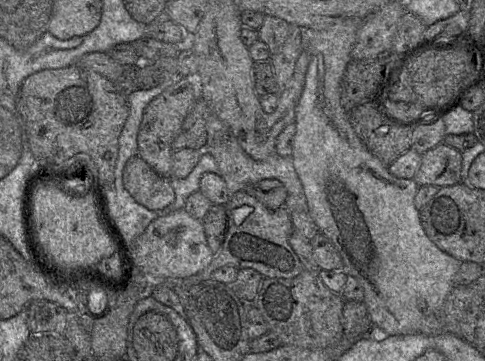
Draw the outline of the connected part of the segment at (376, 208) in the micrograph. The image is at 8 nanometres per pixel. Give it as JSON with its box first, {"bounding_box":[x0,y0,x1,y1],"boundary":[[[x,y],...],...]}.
{"bounding_box":[292,18,462,336],"boundary":[[[347,18],[345,20],[343,20],[342,22],[340,22],[339,24],[333,25],[331,27],[329,27],[328,29],[324,29],[324,30],[316,30],[316,29],[310,29],[310,28],[302,28],[303,29],[303,50],[307,51],[310,55],[310,63],[306,72],[306,76],[305,76],[305,84],[304,84],[304,88],[303,88],[303,92],[302,95],[300,97],[300,100],[296,106],[296,111],[295,111],[295,125],[296,125],[296,132],[295,132],[295,137],[294,137],[294,142],[293,142],[293,153],[292,153],[292,161],[293,161],[293,165],[294,165],[294,169],[300,179],[300,182],[302,184],[303,190],[304,190],[304,195],[307,201],[307,206],[308,206],[308,214],[311,217],[311,219],[313,220],[313,222],[315,223],[315,225],[318,228],[318,231],[322,234],[325,235],[325,237],[327,237],[335,246],[335,248],[337,249],[339,255],[341,256],[342,262],[343,262],[343,271],[345,271],[345,273],[347,275],[352,275],[353,277],[355,277],[357,279],[357,281],[359,282],[359,284],[361,285],[361,287],[363,288],[364,291],[364,296],[363,296],[363,302],[367,308],[367,311],[369,313],[370,319],[372,321],[373,324],[373,328],[376,328],[377,331],[379,331],[380,333],[382,333],[385,336],[392,336],[392,335],[407,335],[407,334],[424,334],[424,335],[438,335],[438,334],[449,334],[449,333],[443,333],[443,331],[441,331],[440,329],[440,324],[439,322],[436,320],[436,311],[443,305],[445,299],[447,298],[448,294],[451,292],[452,288],[454,287],[454,276],[457,273],[457,271],[459,270],[459,267],[461,266],[462,262],[459,261],[458,259],[452,257],[451,255],[443,252],[442,250],[440,250],[426,235],[422,225],[421,225],[421,221],[420,221],[420,213],[419,211],[416,209],[415,205],[414,205],[414,199],[415,196],[418,192],[418,188],[419,186],[417,185],[417,183],[414,181],[414,179],[401,179],[401,178],[397,178],[395,176],[393,176],[390,171],[389,171],[389,166],[385,165],[380,159],[378,159],[375,155],[373,155],[364,145],[364,143],[362,142],[362,140],[359,138],[359,136],[356,134],[356,132],[354,131],[354,128],[351,124],[350,121],[350,115],[349,113],[347,113],[343,106],[341,105],[341,88],[342,88],[342,80],[343,80],[343,76],[344,73],[346,71],[347,65],[349,64],[349,62],[352,60],[351,57],[351,52],[352,49],[354,47],[354,44],[356,42],[356,36],[357,36],[357,31],[360,27],[360,25],[362,24],[362,20],[359,20],[357,18]]]}

